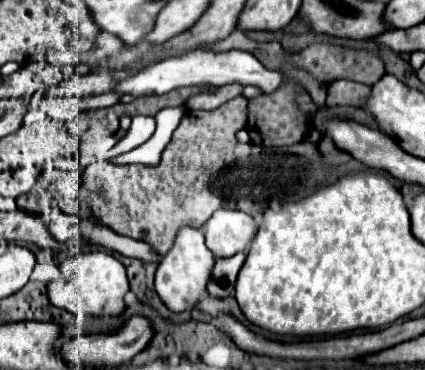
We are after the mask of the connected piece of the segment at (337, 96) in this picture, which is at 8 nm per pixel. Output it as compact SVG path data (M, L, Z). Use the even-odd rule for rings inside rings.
M335 80L327 88L327 106L361 106L369 96L369 86L351 80Z

